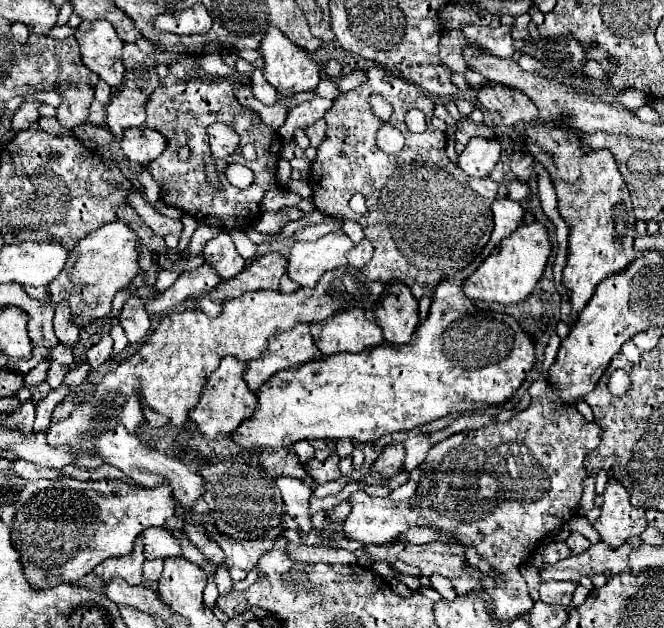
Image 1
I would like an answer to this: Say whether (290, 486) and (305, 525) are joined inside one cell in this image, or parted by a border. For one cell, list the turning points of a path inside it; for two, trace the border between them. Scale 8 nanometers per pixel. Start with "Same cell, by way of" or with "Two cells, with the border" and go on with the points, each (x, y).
Same cell, by way of (304, 522)

